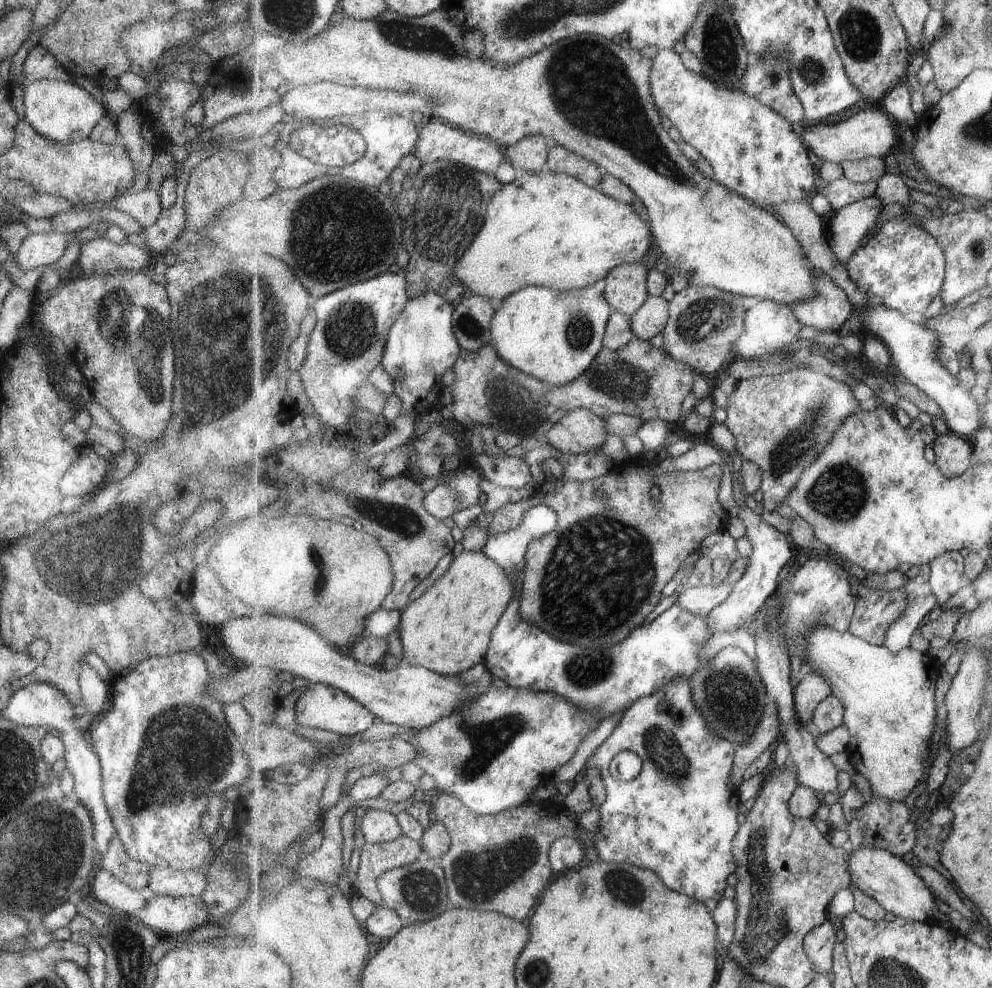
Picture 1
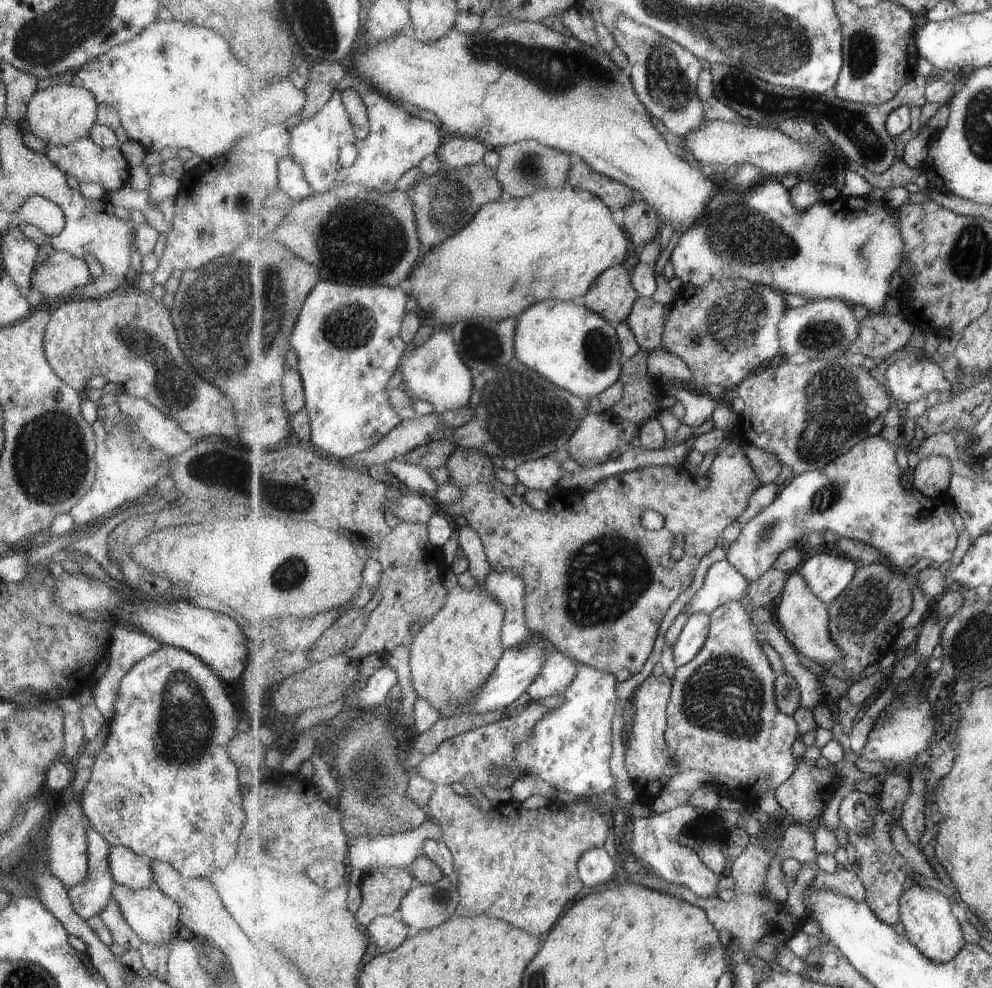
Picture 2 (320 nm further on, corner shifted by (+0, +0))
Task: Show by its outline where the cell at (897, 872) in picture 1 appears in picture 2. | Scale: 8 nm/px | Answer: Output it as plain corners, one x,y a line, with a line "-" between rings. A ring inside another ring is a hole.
911,881
901,899
901,920
904,934
927,958
938,963
951,962
966,945
959,920
953,916
952,895
940,885
924,887

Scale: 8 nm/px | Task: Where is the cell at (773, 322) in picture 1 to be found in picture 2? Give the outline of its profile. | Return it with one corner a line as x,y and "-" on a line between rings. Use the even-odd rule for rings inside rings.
842,298
817,299
800,307
788,308
780,324
781,358
803,354
814,361
847,356
851,346
860,338
862,322
853,305

